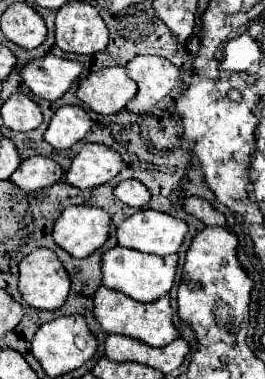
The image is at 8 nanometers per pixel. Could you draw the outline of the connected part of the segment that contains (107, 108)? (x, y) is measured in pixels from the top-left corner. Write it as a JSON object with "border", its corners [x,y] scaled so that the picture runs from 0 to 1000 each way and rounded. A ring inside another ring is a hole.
{"border":[[[464,174],[396,179],[306,211],[291,253],[366,301],[442,301],[487,264],[509,259],[517,222],[487,206]]]}

